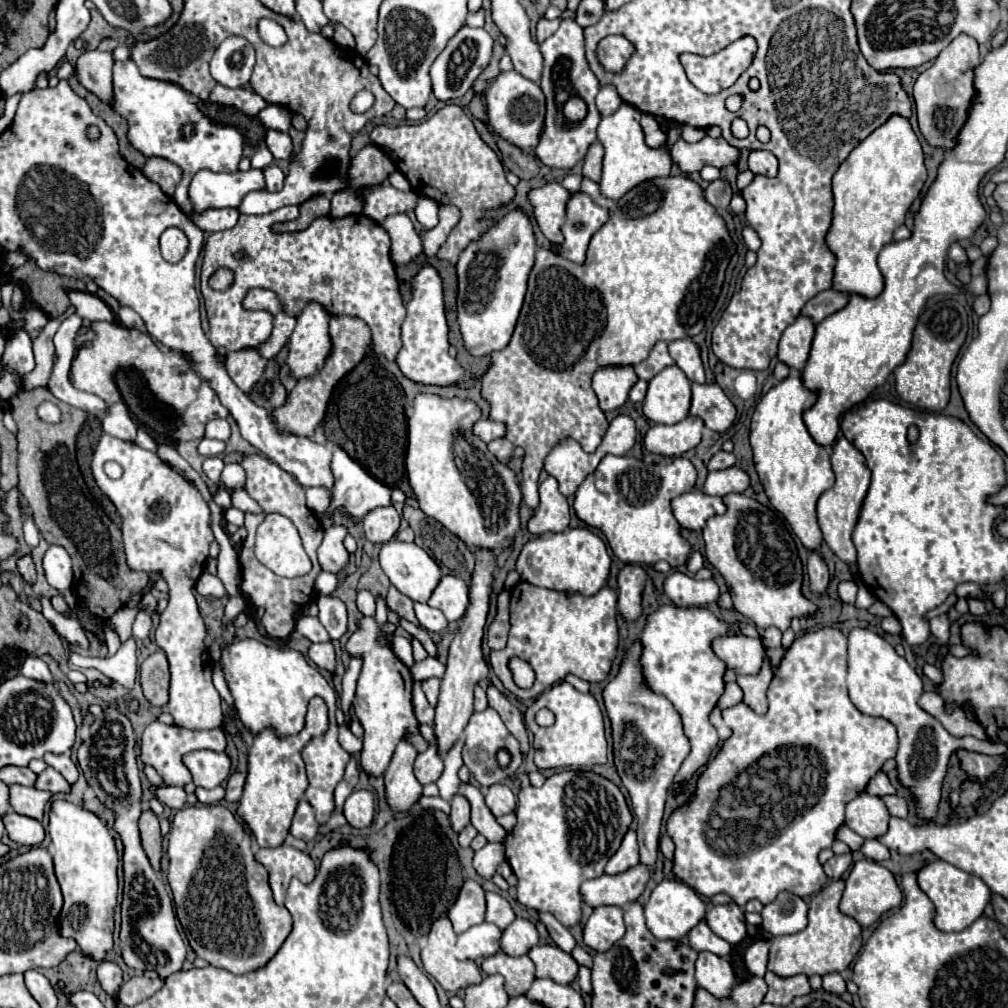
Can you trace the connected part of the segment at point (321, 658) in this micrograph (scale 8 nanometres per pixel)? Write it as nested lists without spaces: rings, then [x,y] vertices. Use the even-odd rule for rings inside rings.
[[[317,643],[317,645],[311,645],[309,647],[309,657],[311,661],[319,667],[319,669],[327,669],[327,671],[335,671],[335,651],[333,651],[333,645],[331,643]]]

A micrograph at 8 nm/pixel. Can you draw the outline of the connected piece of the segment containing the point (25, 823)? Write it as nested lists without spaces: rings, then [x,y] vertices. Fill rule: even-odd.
[[[5,813],[3,817],[7,835],[11,841],[19,843],[19,845],[27,845],[27,847],[37,847],[43,843],[45,839],[45,831],[41,827],[39,821],[29,819],[25,815],[17,815],[17,813]]]

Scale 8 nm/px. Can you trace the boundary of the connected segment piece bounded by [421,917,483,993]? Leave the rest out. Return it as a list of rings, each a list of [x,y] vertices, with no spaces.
[[[447,917],[437,919],[429,931],[427,945],[421,949],[423,969],[431,975],[447,993],[457,993],[471,985],[481,983],[479,967],[473,961],[459,961],[453,955],[457,935]]]

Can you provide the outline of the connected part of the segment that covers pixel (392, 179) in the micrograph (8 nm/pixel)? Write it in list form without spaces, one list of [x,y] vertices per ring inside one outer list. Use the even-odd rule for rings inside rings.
[[[395,169],[393,173],[389,173],[387,181],[389,181],[393,187],[401,189],[401,191],[411,191],[411,187],[409,187],[409,181],[407,181],[407,179],[401,175],[401,171],[399,171],[399,169]]]

